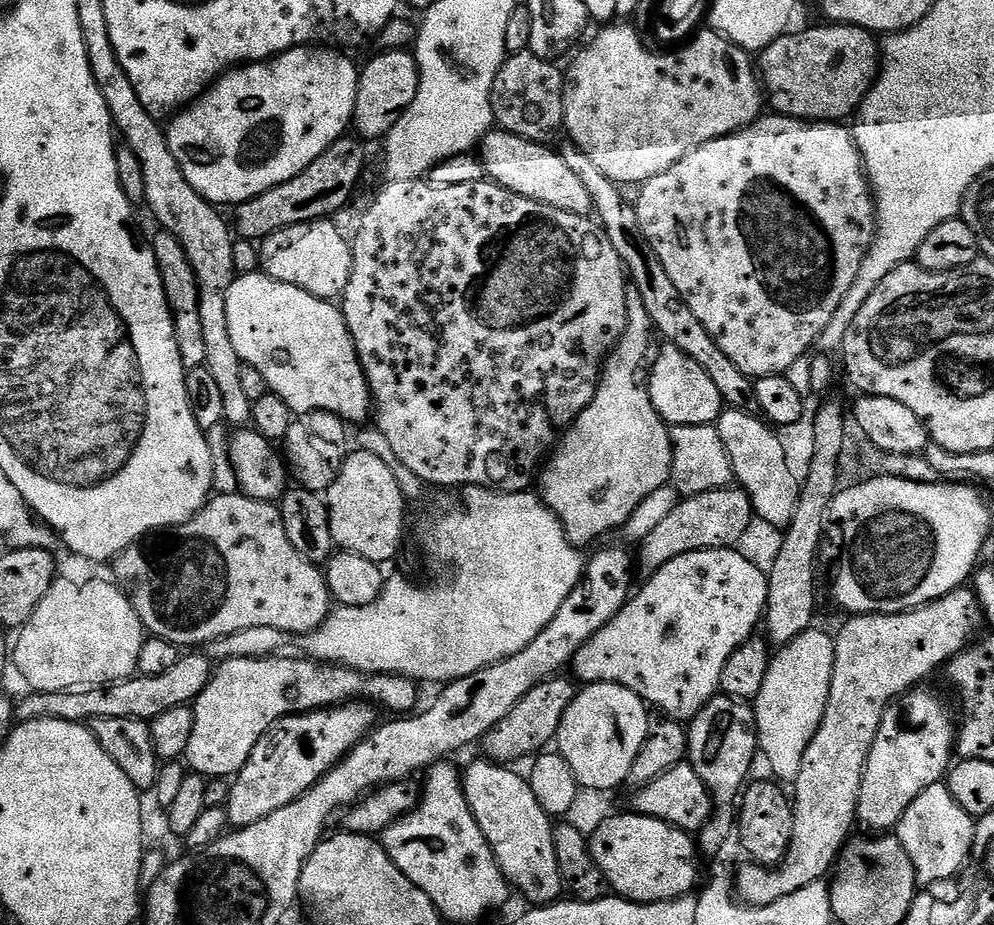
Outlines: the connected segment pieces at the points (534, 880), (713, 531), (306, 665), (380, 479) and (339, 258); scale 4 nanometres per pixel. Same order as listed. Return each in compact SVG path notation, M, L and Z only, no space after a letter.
M483 758L462 772L464 797L496 856L502 874L509 885L516 888L532 906L543 906L561 899L564 883L558 870L558 858L554 854L553 817L538 806L534 790L530 790L523 775L511 772L511 767Z
M729 486L719 488L718 490L710 490L703 492L697 496L689 496L681 499L678 506L674 506L674 510L670 510L670 515L661 522L660 525L646 534L644 540L639 541L640 556L638 552L638 564L645 568L645 573L651 574L666 562L670 562L674 558L678 558L687 552L697 552L698 550L718 550L719 548L736 548L740 539L746 533L746 528L750 526L754 519L751 498L740 486Z
M284 655L226 660L209 675L206 690L202 690L192 708L194 734L190 734L190 746L186 746L183 755L187 767L195 775L235 777L242 766L246 766L254 746L258 746L258 738L262 738L262 734L283 716L335 708L359 701L361 697L392 712L388 714L417 711L416 699L420 696L417 681L407 680L405 676L374 676L357 672L355 668L345 668L343 664L325 664L311 658L295 660Z
M349 451L341 466L340 473L326 491L326 503L329 514L330 534L337 549L354 554L362 554L362 558L370 558L370 562L381 566L388 563L400 552L404 544L404 504L406 497L398 486L398 478L390 470L390 463L383 460L376 452Z
M328 218L302 222L267 236L259 245L264 275L298 286L320 300L332 302L343 297L352 274L352 245L349 237L344 237L339 226L332 223L336 222Z

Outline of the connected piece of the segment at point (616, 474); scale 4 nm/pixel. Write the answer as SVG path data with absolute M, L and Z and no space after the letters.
M629 287L626 298L626 330L604 362L596 396L590 406L586 406L586 410L578 414L571 428L560 437L538 473L540 499L558 518L566 538L576 548L587 549L587 544L595 545L600 542L595 540L602 539L607 532L612 532L615 528L616 531L623 529L634 510L638 510L638 506L642 506L642 502L646 502L650 494L665 487L672 479L672 434L658 410L654 410L654 402L648 389L648 379L661 347L654 322L650 322L650 314L642 303L642 294L638 294L636 288Z

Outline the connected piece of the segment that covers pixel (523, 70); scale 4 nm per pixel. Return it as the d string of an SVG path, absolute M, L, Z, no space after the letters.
M529 51L509 55L500 71L496 89L492 92L492 118L503 131L537 142L551 141L551 136L564 126L564 81L565 73L555 63L548 63L532 56Z

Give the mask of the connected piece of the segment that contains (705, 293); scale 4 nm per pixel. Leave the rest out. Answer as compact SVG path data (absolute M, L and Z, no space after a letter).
M761 115L741 132L731 132L729 136L714 138L698 146L698 150L686 154L682 162L674 162L666 174L647 180L639 189L640 197L634 200L638 226L642 226L642 234L646 234L646 242L650 242L666 274L670 274L670 282L674 282L678 294L682 294L682 302L690 306L694 318L706 326L706 334L718 342L718 350L722 350L742 374L753 378L782 376L794 366L794 362L805 359L809 355L807 352L819 341L822 330L826 330L830 318L834 318L834 310L838 310L842 298L846 298L846 290L854 286L854 278L858 278L868 248L876 240L878 229L872 186L864 173L864 160L860 157L856 137L844 127L840 122L809 122L795 120L793 116Z

